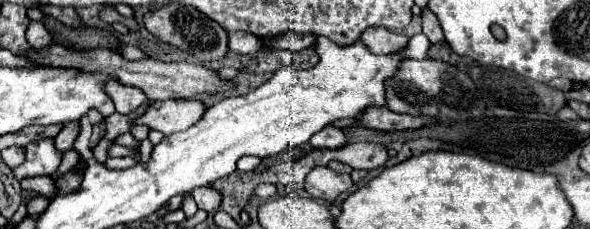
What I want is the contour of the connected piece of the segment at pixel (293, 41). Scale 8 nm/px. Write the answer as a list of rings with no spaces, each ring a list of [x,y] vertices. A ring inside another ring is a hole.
[[[285,33],[285,37],[277,37],[277,41],[265,41],[267,47],[279,47],[279,49],[289,49],[289,51],[301,51],[307,49],[309,45],[313,45],[315,37],[313,35],[293,35],[293,33]]]

